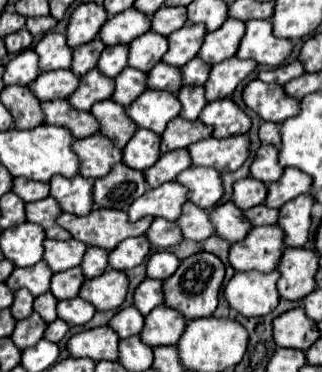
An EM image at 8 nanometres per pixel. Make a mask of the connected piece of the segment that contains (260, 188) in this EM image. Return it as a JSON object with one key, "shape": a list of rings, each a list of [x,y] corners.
{"shape":[[[243,178],[233,184],[233,196],[231,202],[235,202],[241,210],[253,208],[257,204],[263,204],[267,196],[267,186],[255,178]]]}

